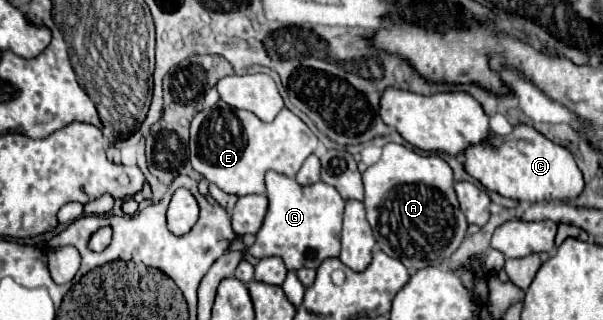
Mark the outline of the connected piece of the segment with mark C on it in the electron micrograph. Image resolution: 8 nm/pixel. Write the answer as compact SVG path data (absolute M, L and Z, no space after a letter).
M516 125L508 137L488 137L484 143L464 149L464 171L478 179L488 191L518 201L564 201L584 189L582 173L568 149L552 143L534 127Z

